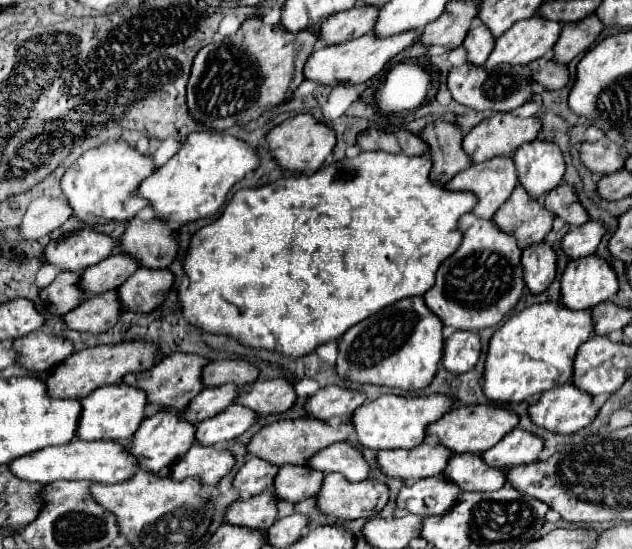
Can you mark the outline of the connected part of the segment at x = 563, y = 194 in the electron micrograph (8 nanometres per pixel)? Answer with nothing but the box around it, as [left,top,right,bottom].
[546,183,590,225]

